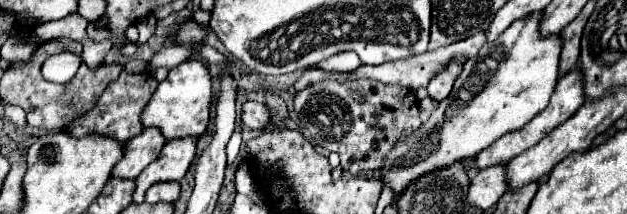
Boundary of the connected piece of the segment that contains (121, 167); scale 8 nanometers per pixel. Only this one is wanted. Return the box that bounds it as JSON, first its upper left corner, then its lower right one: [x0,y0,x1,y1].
[113,128,165,178]

